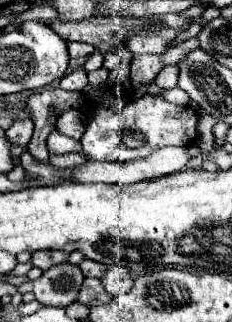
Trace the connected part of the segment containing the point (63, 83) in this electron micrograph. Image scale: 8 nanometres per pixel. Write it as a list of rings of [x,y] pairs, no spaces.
[[[78,68],[78,70],[66,74],[60,80],[60,88],[62,90],[78,90],[78,92],[82,92],[86,86],[88,86],[88,76],[86,76],[84,68]]]

